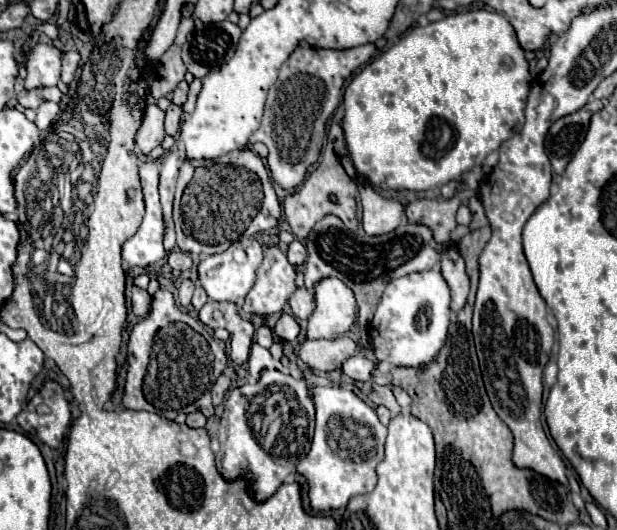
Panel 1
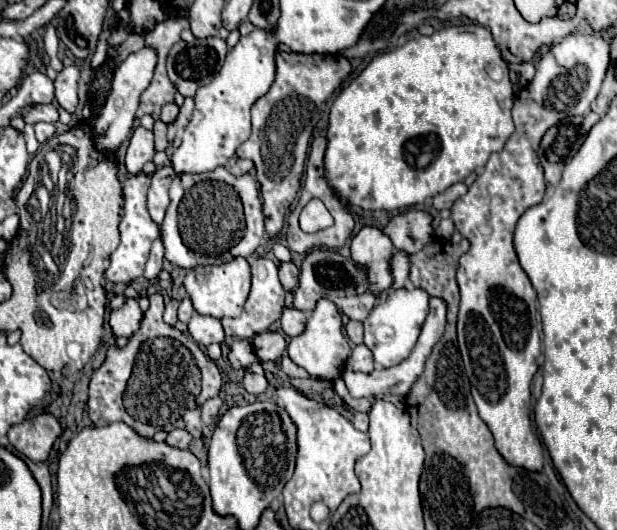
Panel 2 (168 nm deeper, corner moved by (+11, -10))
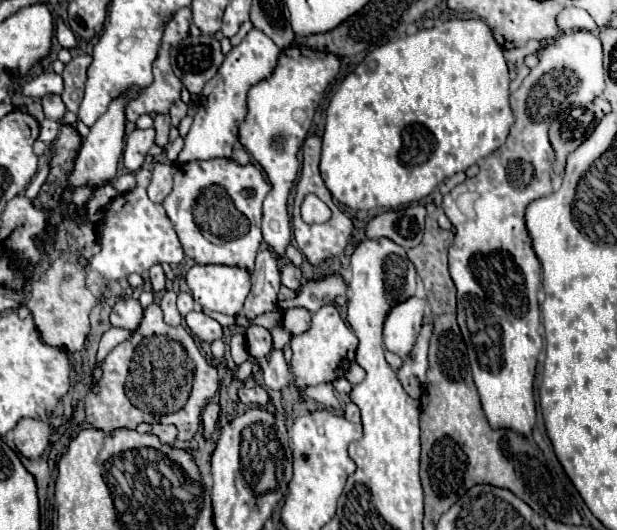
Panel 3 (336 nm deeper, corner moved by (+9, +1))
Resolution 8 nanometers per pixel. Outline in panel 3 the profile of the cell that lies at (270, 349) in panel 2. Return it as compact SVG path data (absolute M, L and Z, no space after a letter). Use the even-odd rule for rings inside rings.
M250 325L246 329L246 343L248 343L248 353L254 359L268 357L272 351L272 345L274 345L270 331L266 327L260 327L260 325Z

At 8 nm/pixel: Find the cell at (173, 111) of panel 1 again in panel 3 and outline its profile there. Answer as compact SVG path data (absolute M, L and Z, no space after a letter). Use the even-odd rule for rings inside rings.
M156 115L154 117L154 129L156 129L156 145L166 147L168 143L168 131L170 131L170 115Z

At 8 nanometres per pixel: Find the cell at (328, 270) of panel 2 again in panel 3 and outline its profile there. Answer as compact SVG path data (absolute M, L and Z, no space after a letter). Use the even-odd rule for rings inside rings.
M330 273L322 279L312 279L300 287L296 297L288 301L292 307L304 307L310 313L318 311L324 303L334 303L338 295L346 295L348 285L342 275Z

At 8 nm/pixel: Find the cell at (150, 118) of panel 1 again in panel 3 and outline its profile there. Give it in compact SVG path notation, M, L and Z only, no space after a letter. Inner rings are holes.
M152 127L150 129L134 129L126 139L124 167L130 171L138 171L152 145L154 145L154 129Z

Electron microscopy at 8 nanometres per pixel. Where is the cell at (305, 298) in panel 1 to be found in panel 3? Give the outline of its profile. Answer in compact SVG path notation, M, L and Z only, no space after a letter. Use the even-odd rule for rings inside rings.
M302 307L286 309L282 313L282 327L288 329L292 335L300 335L300 333L308 331L310 317L312 317L312 313L308 309L302 309Z

